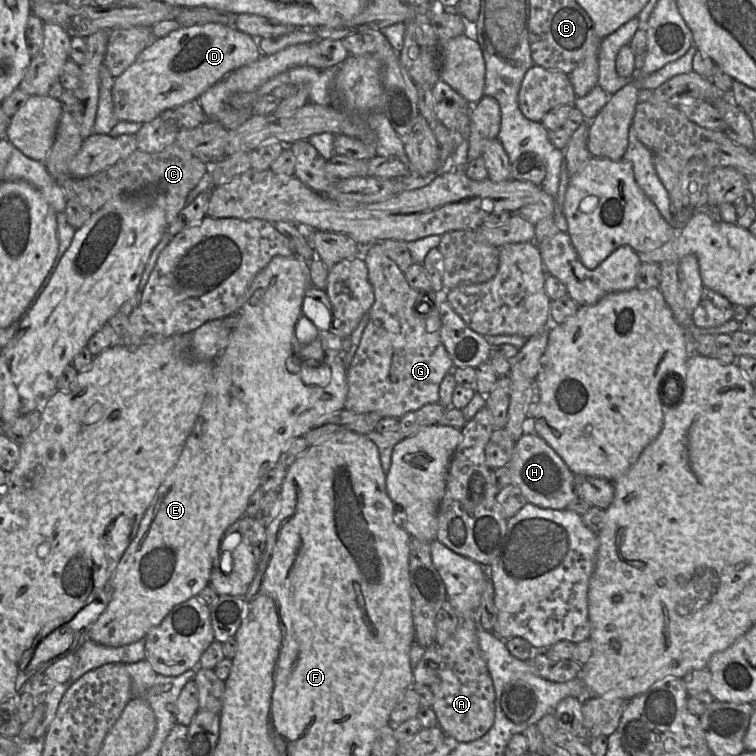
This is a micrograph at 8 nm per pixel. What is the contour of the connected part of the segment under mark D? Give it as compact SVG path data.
M208 22L181 26L157 38L114 79L110 91L115 115L119 121L140 124L151 121L167 109L199 99L202 93L228 74L261 56L255 38L233 25Z

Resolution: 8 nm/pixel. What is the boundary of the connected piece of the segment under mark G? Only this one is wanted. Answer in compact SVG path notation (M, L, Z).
M379 242L368 246L364 261L374 290L374 303L360 345L348 366L344 409L400 419L424 405L438 403L440 384L453 369L440 337L439 306L445 295L411 288L404 272L385 254Z

